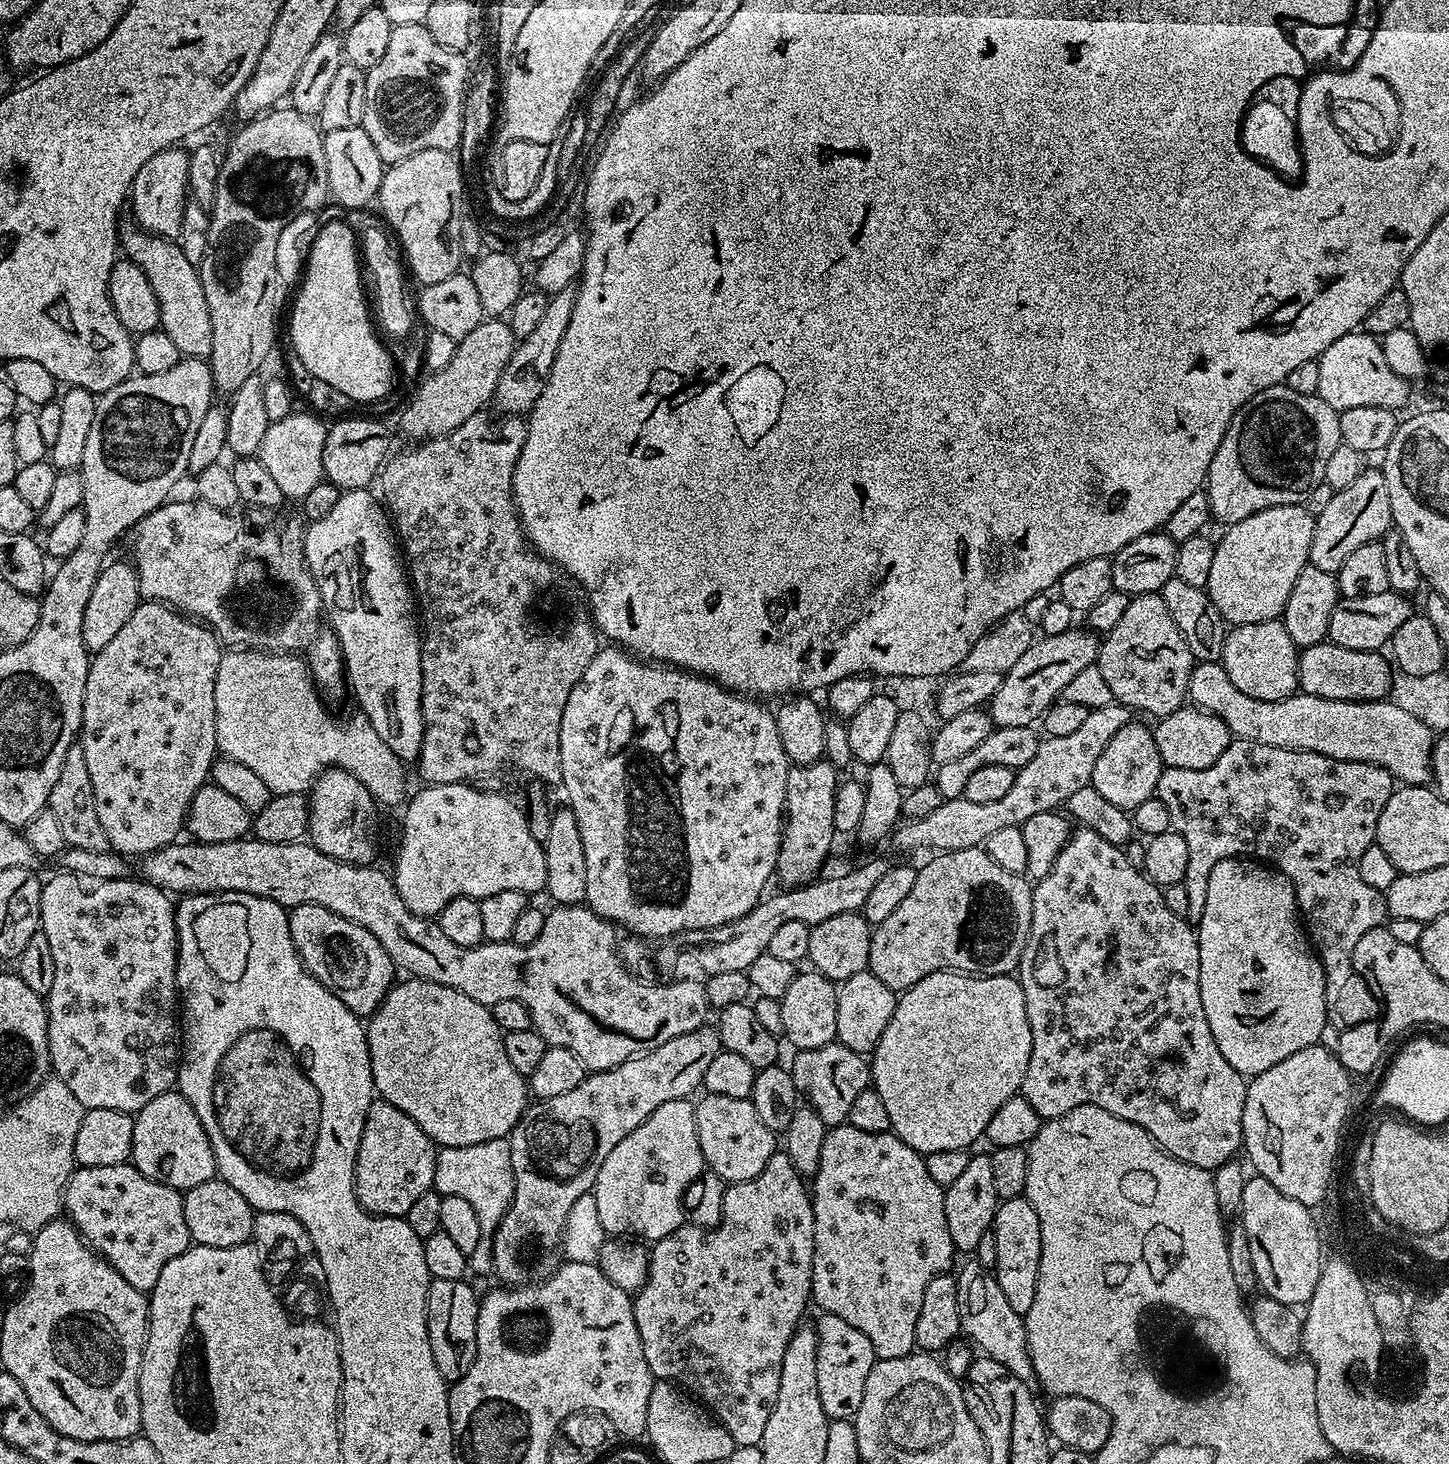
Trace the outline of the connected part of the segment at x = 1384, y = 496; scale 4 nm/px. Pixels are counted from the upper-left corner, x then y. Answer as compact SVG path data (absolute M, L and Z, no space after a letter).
M1366 470L1355 482L1350 482L1350 486L1333 491L1326 510L1322 510L1322 514L1314 519L1314 538L1310 542L1308 555L1311 567L1339 573L1342 562L1346 562L1346 558L1350 558L1358 546L1379 541L1393 527L1390 490L1386 490L1383 471Z

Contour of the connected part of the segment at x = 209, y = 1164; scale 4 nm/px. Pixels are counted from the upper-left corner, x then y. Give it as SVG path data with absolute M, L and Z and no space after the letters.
M169 1090L158 1098L146 1102L144 1109L135 1113L131 1163L135 1164L136 1169L146 1178L169 1184L170 1187L181 1190L198 1186L217 1175L216 1159L212 1153L206 1130L202 1126L192 1103L176 1090Z

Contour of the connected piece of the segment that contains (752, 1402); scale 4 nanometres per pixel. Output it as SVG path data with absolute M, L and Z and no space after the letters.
M777 1150L762 1166L762 1174L749 1180L732 1182L724 1192L724 1213L720 1216L720 1225L707 1232L704 1228L688 1228L682 1226L666 1238L655 1241L651 1245L648 1258L648 1277L635 1293L632 1301L634 1322L638 1326L638 1338L642 1338L642 1350L646 1354L646 1362L650 1366L653 1377L660 1382L671 1382L681 1389L687 1390L711 1415L715 1416L725 1430L734 1438L738 1446L757 1446L766 1431L766 1422L770 1422L770 1414L774 1402L778 1398L778 1378L782 1378L782 1357L786 1355L786 1346L797 1328L801 1327L804 1311L812 1300L812 1263L814 1262L814 1210L809 1185L805 1177L790 1162L788 1153Z

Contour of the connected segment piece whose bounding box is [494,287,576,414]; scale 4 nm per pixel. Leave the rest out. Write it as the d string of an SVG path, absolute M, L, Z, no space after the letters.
M570 287L550 297L546 312L539 322L538 327L529 336L523 337L513 350L510 358L502 370L501 377L494 397L494 404L497 404L504 414L524 414L534 406L539 398L548 374L552 369L554 358L557 356L558 346L561 345L566 326L572 317L574 302L576 301L576 288Z

